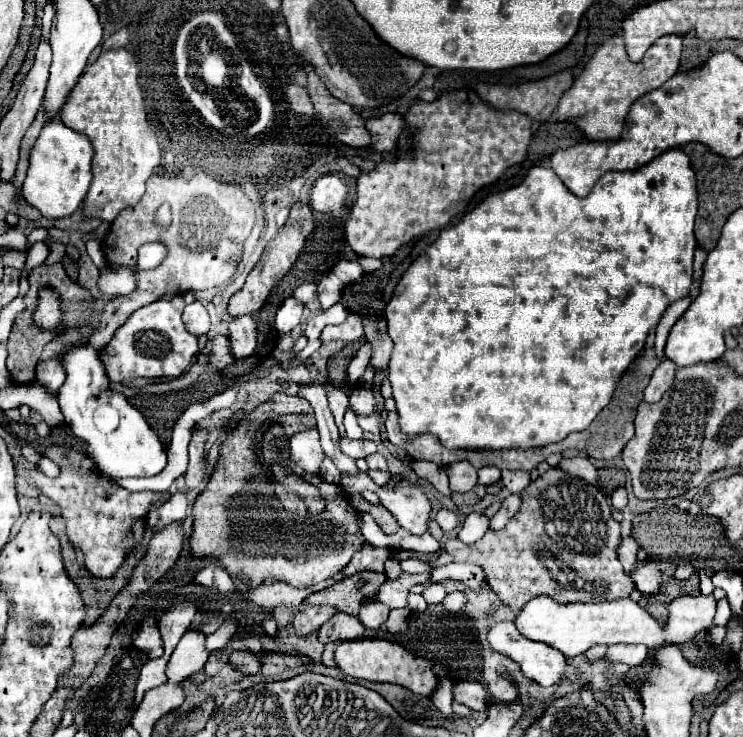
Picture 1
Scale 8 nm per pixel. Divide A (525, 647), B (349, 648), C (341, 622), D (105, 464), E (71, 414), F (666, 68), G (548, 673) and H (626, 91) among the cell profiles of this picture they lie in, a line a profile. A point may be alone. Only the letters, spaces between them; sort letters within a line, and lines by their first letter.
A G
B
C
D E
F H

